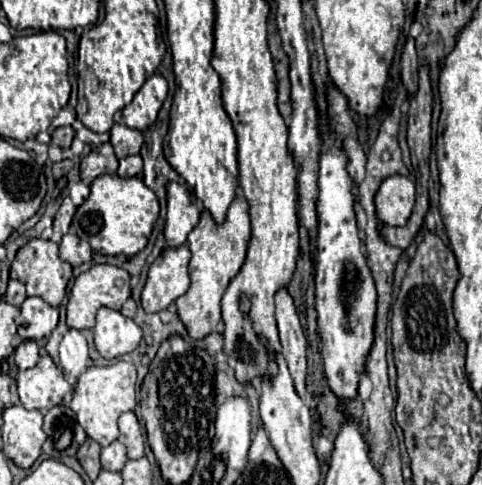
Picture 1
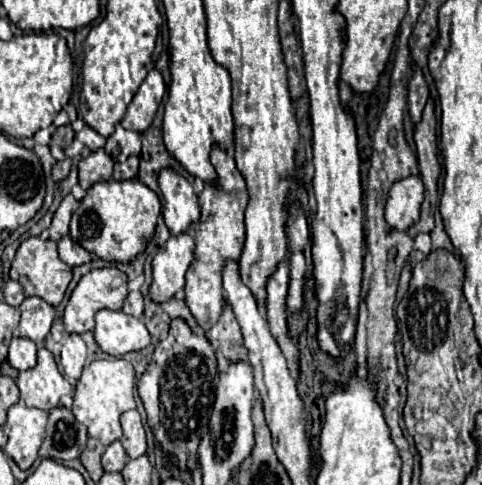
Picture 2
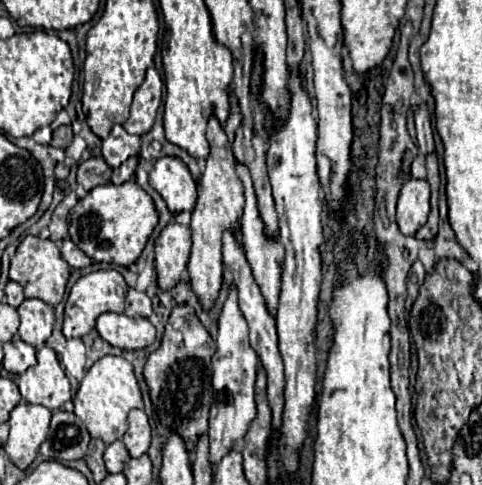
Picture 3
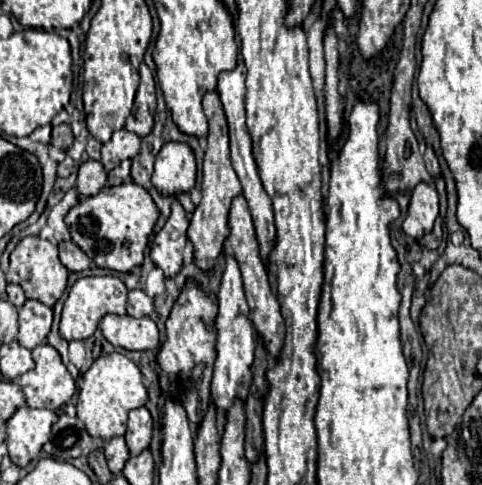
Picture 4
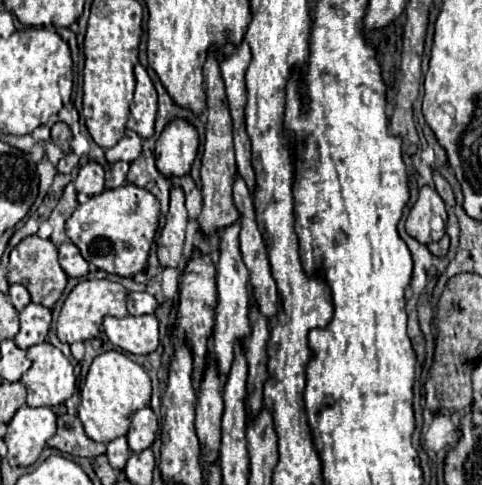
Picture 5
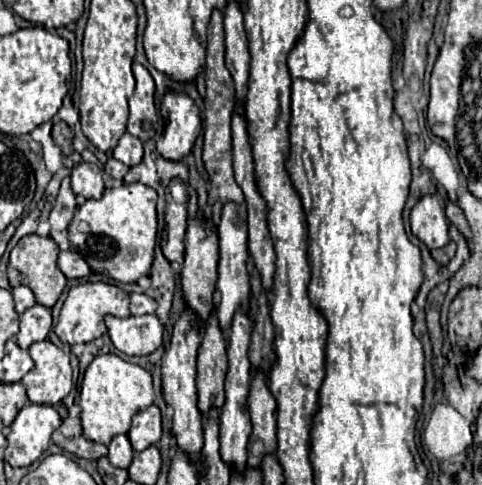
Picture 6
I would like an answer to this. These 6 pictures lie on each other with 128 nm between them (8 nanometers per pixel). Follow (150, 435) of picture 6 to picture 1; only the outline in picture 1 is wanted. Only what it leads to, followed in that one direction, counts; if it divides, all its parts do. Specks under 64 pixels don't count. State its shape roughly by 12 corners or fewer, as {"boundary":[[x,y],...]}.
{"boundary":[[134,412],[118,418],[128,458],[144,456],[144,434]]}

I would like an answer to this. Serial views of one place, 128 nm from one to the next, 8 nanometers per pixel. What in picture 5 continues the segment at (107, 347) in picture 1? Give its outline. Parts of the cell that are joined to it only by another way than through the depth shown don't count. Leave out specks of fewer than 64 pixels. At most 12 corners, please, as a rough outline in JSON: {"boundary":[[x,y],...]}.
{"boundary":[[152,314],[104,318],[108,340],[130,354],[158,346]]}

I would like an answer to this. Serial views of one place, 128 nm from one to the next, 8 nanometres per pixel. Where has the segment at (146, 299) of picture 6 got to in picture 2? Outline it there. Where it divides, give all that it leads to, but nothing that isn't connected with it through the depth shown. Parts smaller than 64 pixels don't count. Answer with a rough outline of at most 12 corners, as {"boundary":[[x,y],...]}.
{"boundary":[[130,292],[124,300],[126,314],[140,316],[144,300],[140,292]]}

